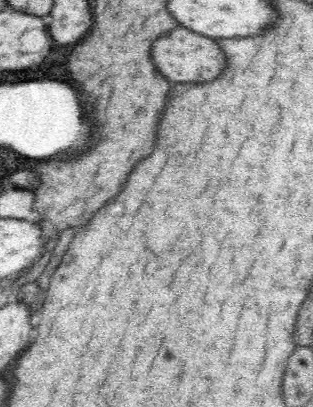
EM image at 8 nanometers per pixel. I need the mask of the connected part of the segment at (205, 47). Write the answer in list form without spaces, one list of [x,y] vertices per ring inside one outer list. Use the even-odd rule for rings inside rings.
[[[178,26],[166,35],[158,37],[152,45],[152,59],[160,73],[176,83],[204,83],[212,81],[226,67],[226,58],[218,44],[211,37],[194,33],[190,29]]]

